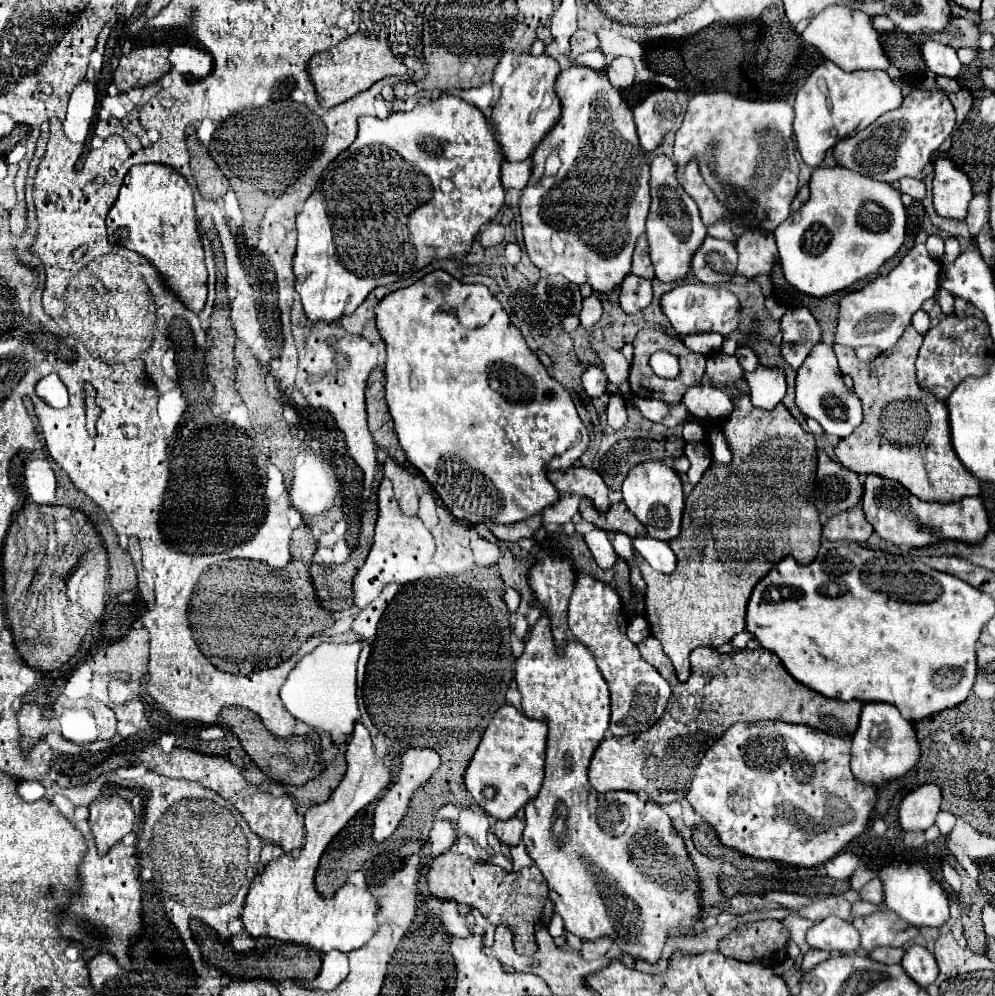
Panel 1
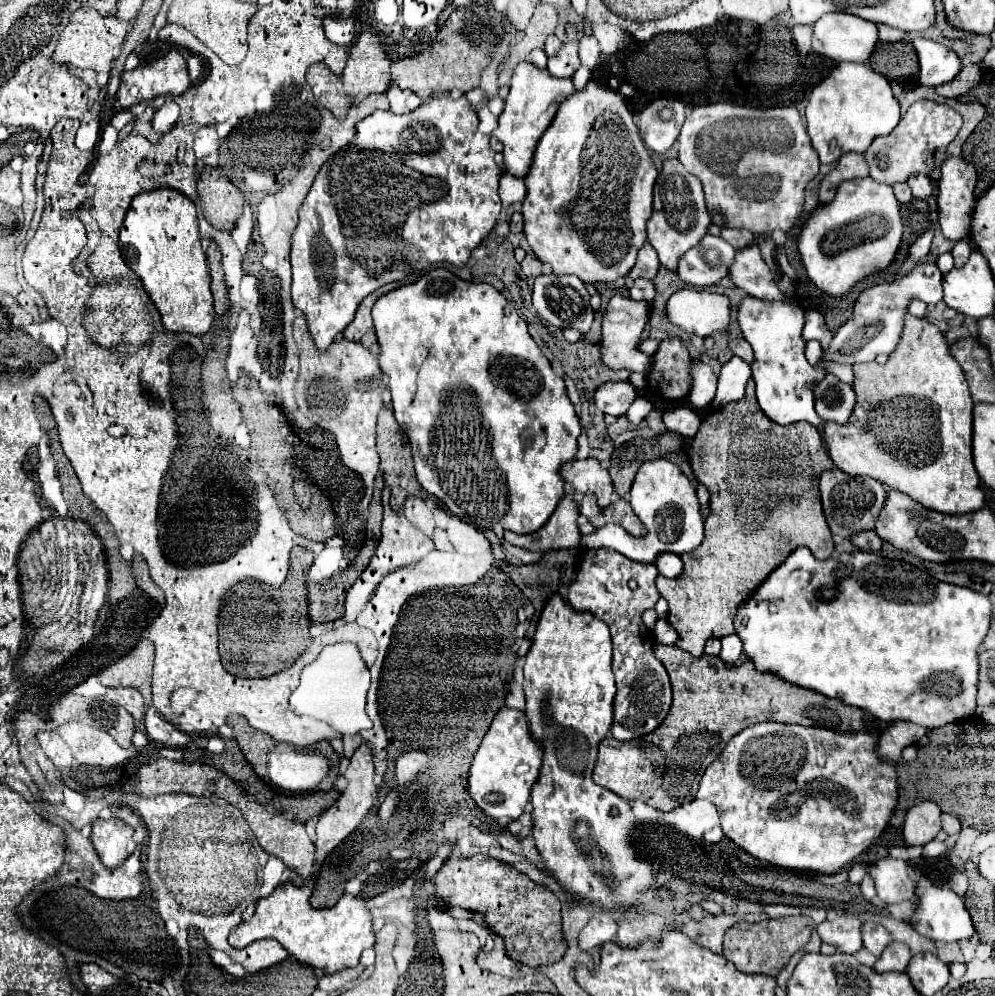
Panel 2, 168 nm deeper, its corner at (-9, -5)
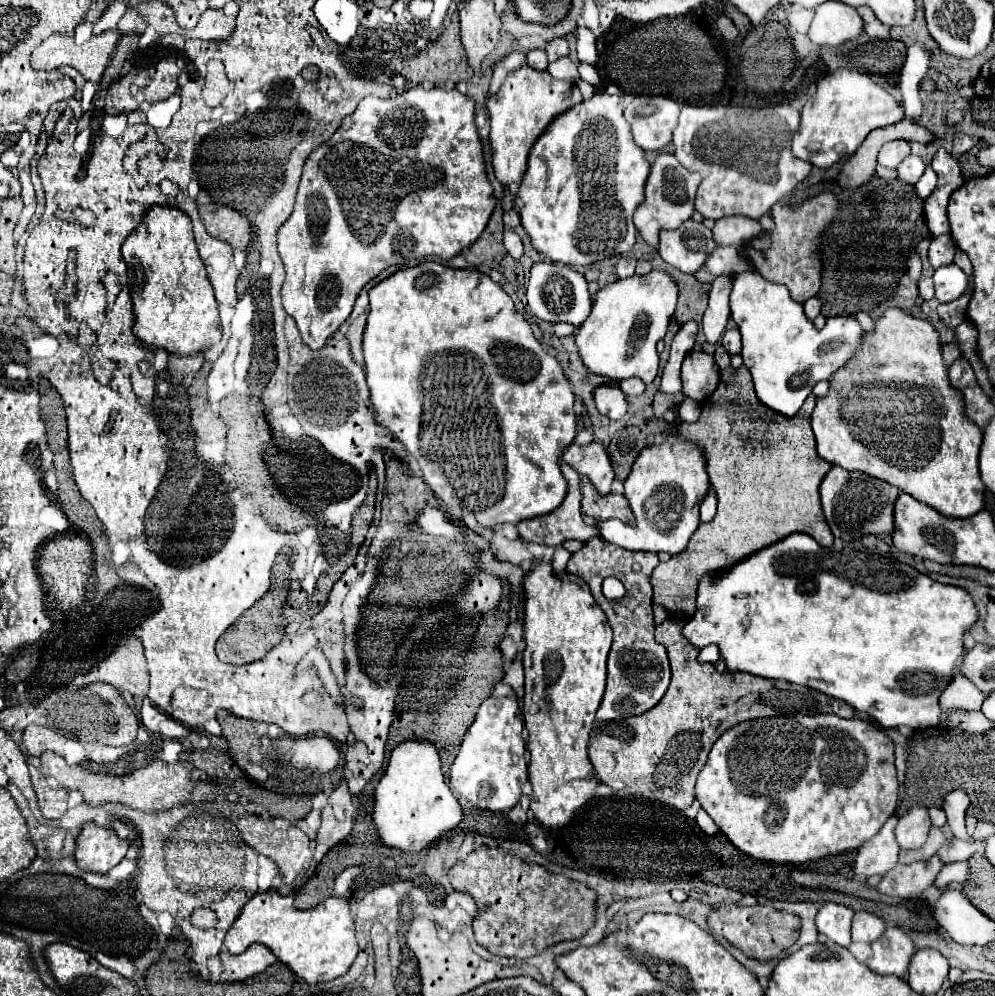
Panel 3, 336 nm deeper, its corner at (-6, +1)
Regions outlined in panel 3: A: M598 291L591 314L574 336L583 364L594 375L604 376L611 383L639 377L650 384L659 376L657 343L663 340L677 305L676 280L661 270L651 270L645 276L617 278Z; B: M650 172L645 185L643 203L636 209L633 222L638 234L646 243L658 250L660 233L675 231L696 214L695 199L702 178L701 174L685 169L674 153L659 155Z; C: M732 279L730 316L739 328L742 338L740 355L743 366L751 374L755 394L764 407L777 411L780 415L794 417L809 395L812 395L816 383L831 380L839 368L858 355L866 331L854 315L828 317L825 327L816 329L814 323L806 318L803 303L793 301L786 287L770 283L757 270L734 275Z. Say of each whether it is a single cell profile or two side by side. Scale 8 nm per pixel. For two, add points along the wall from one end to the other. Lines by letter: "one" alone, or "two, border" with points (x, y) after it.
A: one
B: one
C: one

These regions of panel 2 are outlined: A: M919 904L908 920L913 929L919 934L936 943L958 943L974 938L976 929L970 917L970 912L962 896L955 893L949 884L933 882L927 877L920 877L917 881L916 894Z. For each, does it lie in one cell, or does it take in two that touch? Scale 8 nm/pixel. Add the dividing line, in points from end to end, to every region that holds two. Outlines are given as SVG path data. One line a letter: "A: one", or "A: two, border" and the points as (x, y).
A: one

